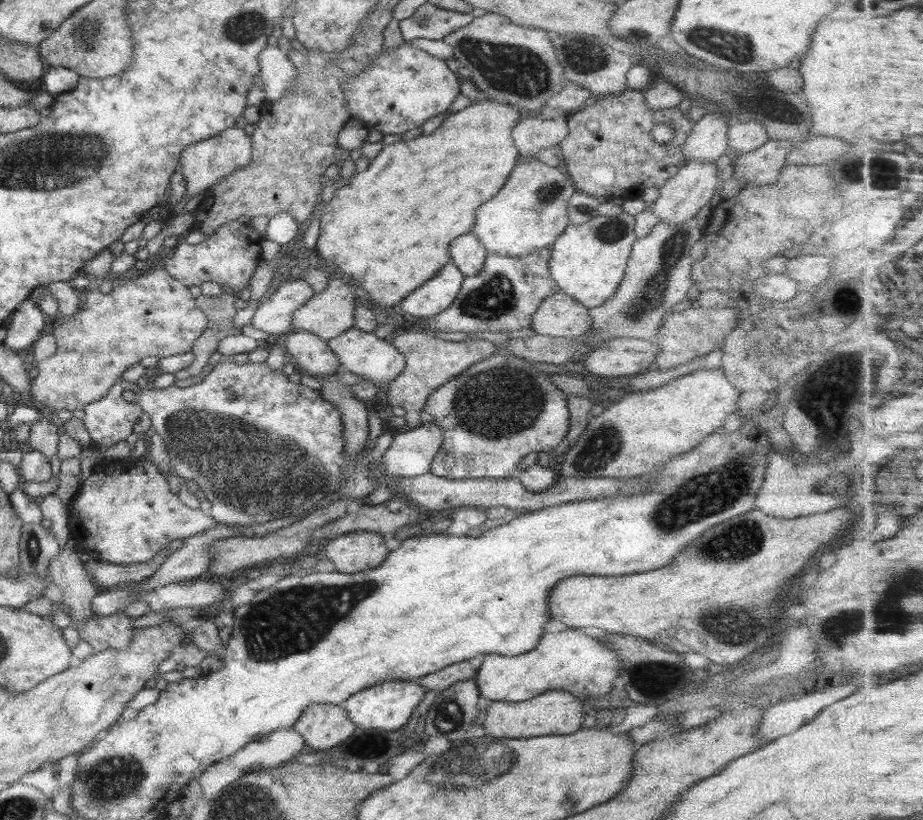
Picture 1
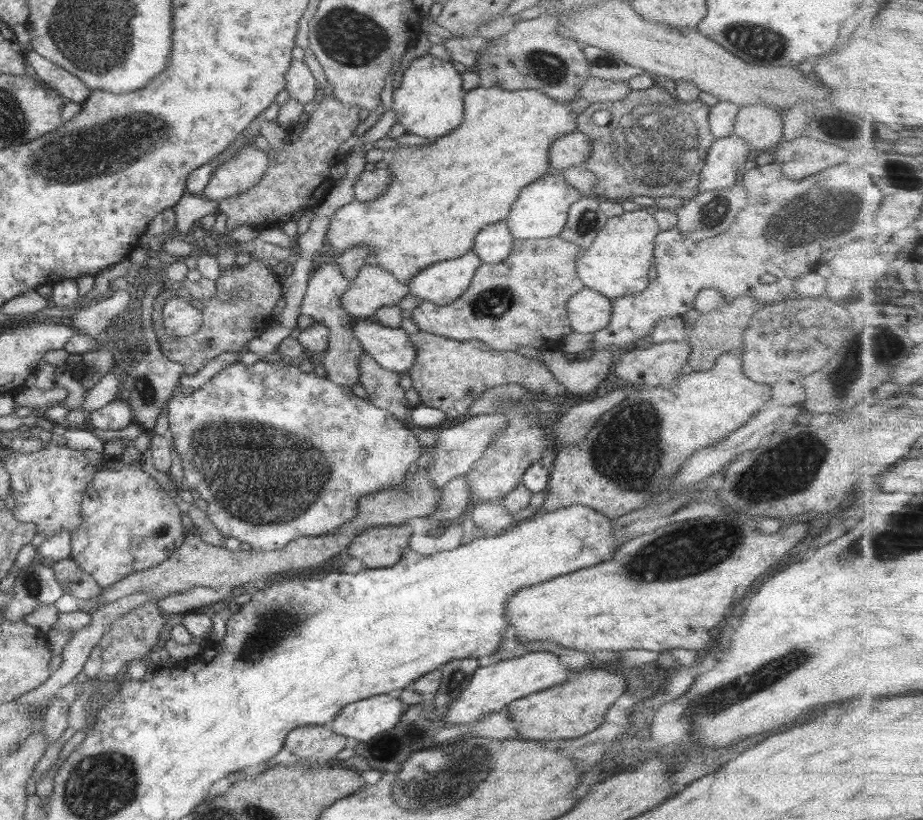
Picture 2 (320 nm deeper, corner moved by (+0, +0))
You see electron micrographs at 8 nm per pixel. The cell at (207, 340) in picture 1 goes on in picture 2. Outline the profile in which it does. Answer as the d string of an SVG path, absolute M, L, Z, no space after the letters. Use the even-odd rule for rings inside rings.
M252 260L245 265L221 270L221 276L216 281L216 296L206 300L194 300L185 287L161 292L154 300L152 321L153 331L158 337L162 353L169 360L179 362L186 374L196 374L208 361L224 352L244 352L247 342L276 324L276 304L282 295L281 284L274 276L271 266L263 261ZM235 290L248 291L250 296L246 300L232 296ZM169 297L180 297L200 310L202 326L192 336L180 336L178 340L166 336L167 332L160 320L160 309Z

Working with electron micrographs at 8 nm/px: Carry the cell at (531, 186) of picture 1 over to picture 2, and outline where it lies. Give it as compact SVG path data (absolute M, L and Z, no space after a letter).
M551 171L525 186L506 218L514 239L547 239L559 236L564 228L569 208L583 197L579 190L570 186L557 171Z

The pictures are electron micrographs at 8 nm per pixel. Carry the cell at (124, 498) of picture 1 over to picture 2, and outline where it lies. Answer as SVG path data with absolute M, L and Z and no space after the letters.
M124 466L122 470L108 470L108 468L101 468L95 472L92 482L87 486L81 502L81 523L72 531L71 534L71 553L70 559L78 564L84 572L87 572L94 580L103 588L109 587L111 584L122 580L125 576L132 573L155 568L164 560L167 560L171 554L183 543L185 538L185 531L182 526L180 509L162 487L158 484L156 479L148 475L142 470L136 470L134 466Z

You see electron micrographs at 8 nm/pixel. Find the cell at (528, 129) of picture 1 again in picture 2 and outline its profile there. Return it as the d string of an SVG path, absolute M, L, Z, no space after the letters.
M578 130L561 134L549 150L551 171L584 165L592 150L591 140Z

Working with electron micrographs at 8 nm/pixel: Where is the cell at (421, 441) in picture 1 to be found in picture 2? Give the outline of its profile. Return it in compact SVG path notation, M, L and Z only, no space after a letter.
M502 413L480 414L480 416L473 416L469 420L456 424L455 426L444 428L438 432L438 441L436 445L425 449L435 456L434 461L427 464L424 468L427 470L429 479L433 484L441 489L447 482L450 482L455 477L466 475L474 464L480 460L484 451L493 442L493 436L504 430L507 427L508 418L502 416Z

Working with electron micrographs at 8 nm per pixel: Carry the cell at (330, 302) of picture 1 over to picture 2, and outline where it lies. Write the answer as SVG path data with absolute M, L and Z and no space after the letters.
M365 264L340 297L340 308L355 321L371 320L378 309L398 305L408 295L408 285L400 284L385 268Z

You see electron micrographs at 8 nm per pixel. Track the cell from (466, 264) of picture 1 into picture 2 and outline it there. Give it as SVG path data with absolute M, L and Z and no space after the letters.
M504 219L484 227L476 235L472 250L482 263L496 264L508 258L513 239L507 220Z

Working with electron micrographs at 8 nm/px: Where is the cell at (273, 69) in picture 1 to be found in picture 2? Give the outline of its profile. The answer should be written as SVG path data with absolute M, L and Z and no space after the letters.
M291 59L285 79L285 90L303 106L316 96L317 82L304 61Z

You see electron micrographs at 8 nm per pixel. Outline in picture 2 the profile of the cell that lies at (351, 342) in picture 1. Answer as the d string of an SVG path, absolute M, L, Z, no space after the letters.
M360 319L354 321L352 334L363 351L386 370L405 372L415 363L417 352L401 327L390 328L373 319Z

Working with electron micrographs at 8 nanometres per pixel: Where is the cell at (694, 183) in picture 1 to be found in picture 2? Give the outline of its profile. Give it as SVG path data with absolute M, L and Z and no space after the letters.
M736 135L715 139L700 173L699 192L726 189L738 182L736 172L747 161L749 149Z

